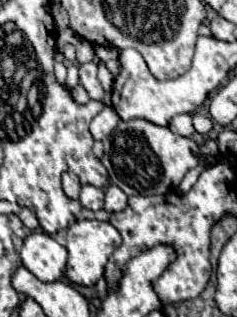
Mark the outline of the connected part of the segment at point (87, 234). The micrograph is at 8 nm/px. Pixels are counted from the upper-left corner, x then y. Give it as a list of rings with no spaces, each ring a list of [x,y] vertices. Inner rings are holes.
[[[81,219],[75,221],[69,227],[67,233],[67,251],[69,251],[69,261],[67,261],[67,277],[77,283],[77,285],[85,285],[91,287],[97,283],[97,279],[103,275],[105,271],[105,263],[111,257],[111,253],[119,247],[121,243],[121,235],[119,231],[107,223],[107,221],[97,221],[97,219]]]

